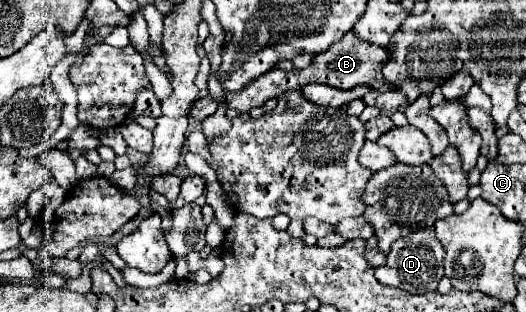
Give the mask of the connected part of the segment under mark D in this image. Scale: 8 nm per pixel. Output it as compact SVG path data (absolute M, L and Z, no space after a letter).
M426 228L426 230L412 232L396 240L396 244L392 244L392 250L386 256L386 264L378 266L374 272L376 272L376 278L386 286L402 288L412 294L420 294L420 292L436 290L440 278L444 276L442 258L444 258L444 248L434 236L434 228Z

